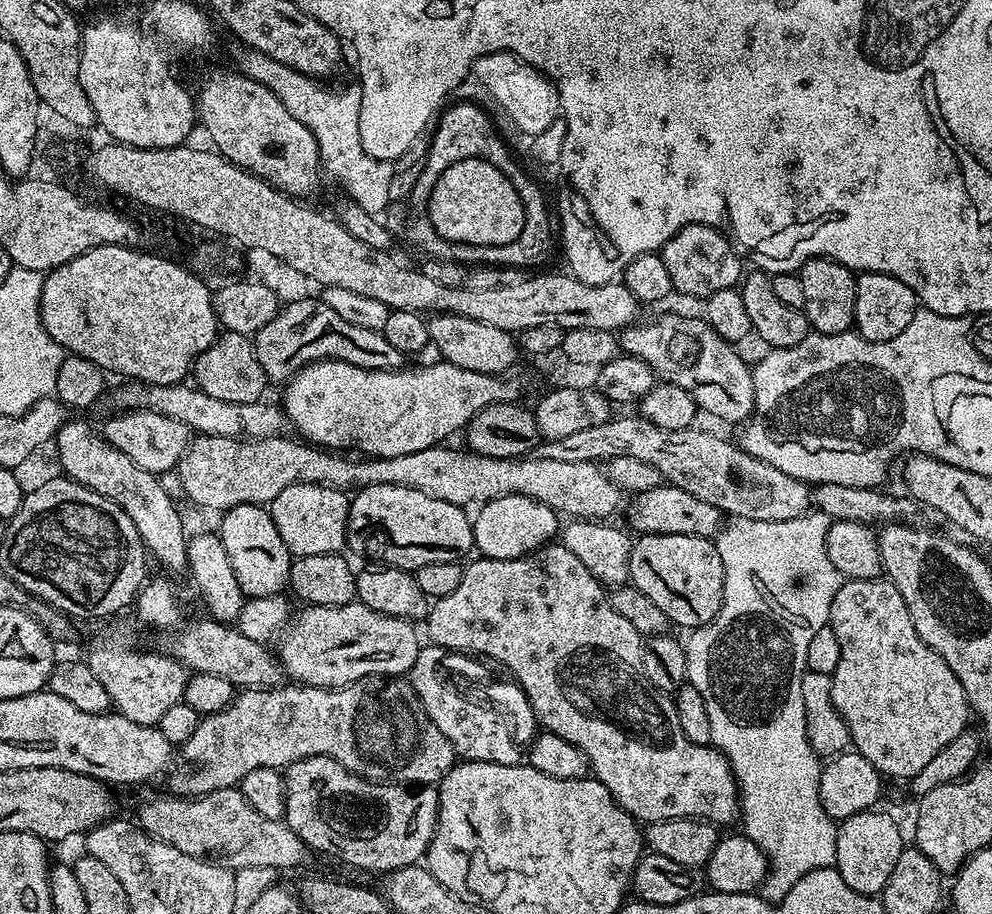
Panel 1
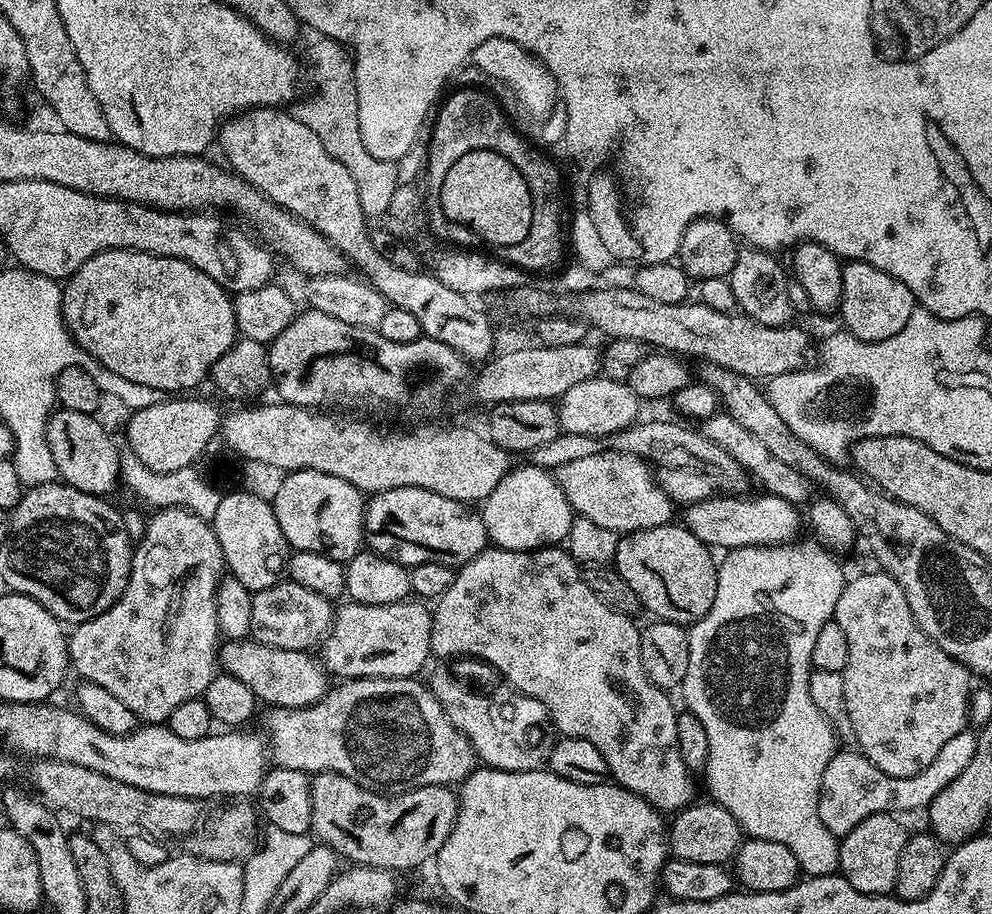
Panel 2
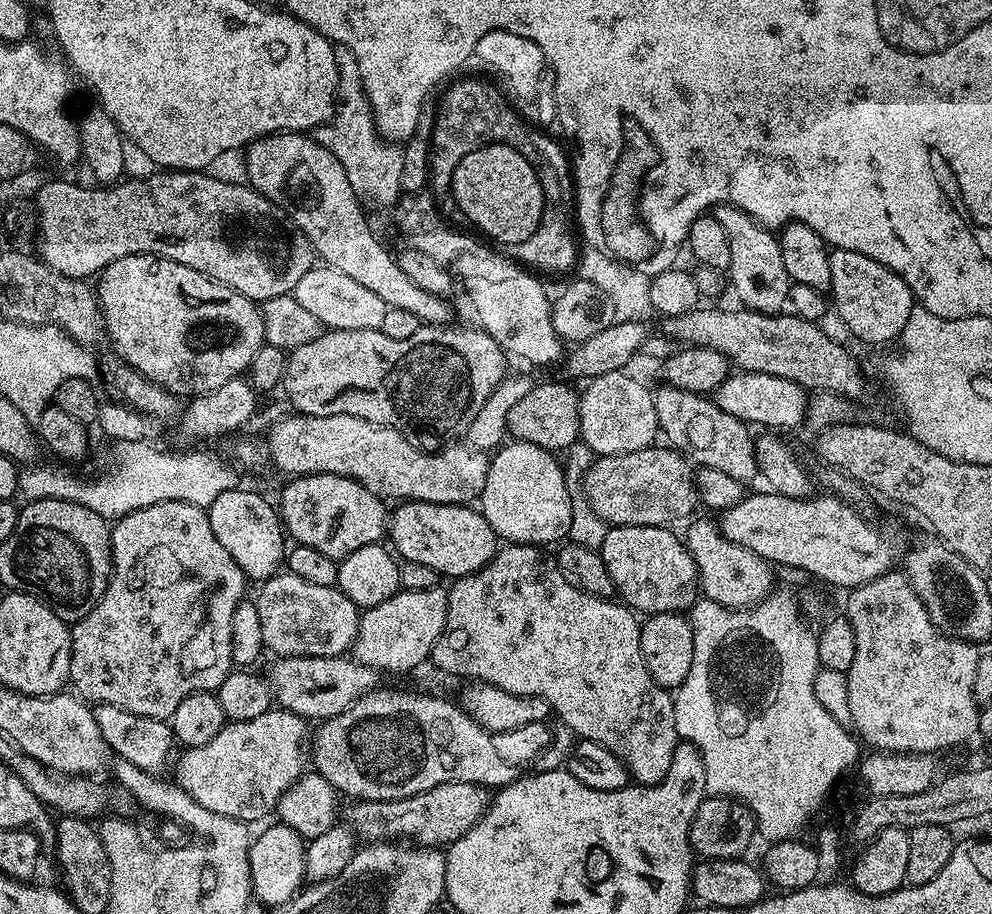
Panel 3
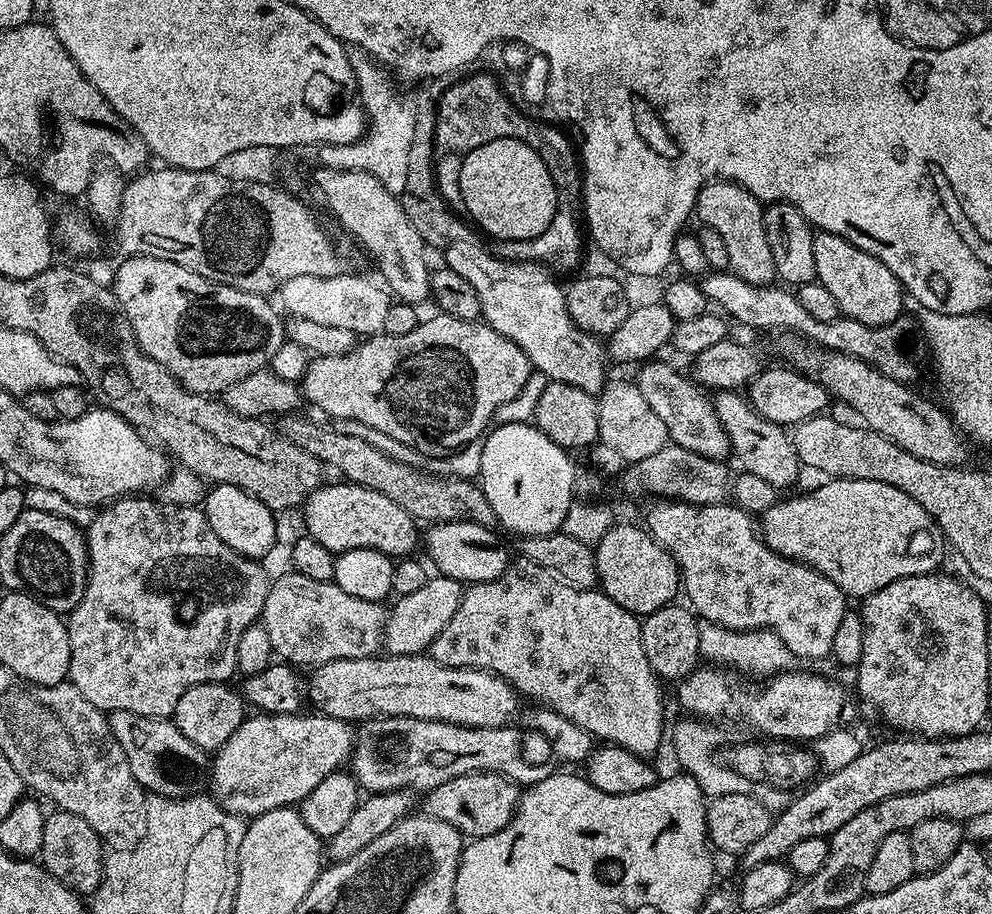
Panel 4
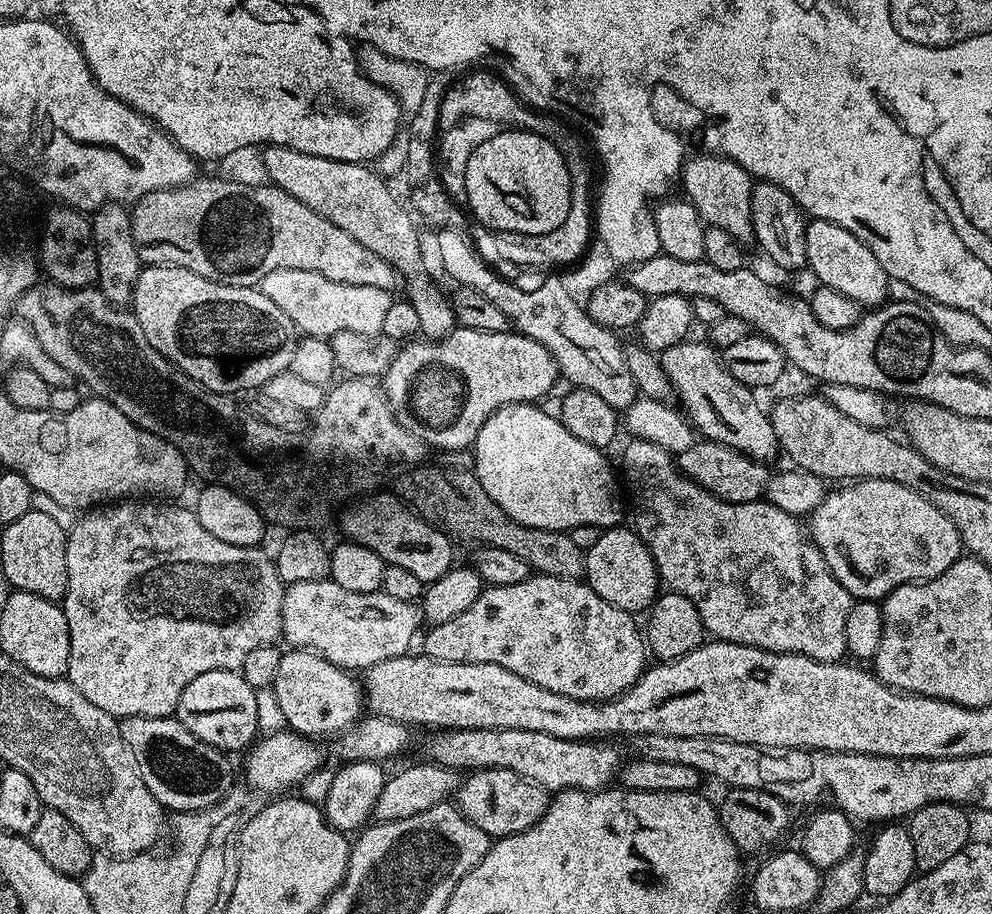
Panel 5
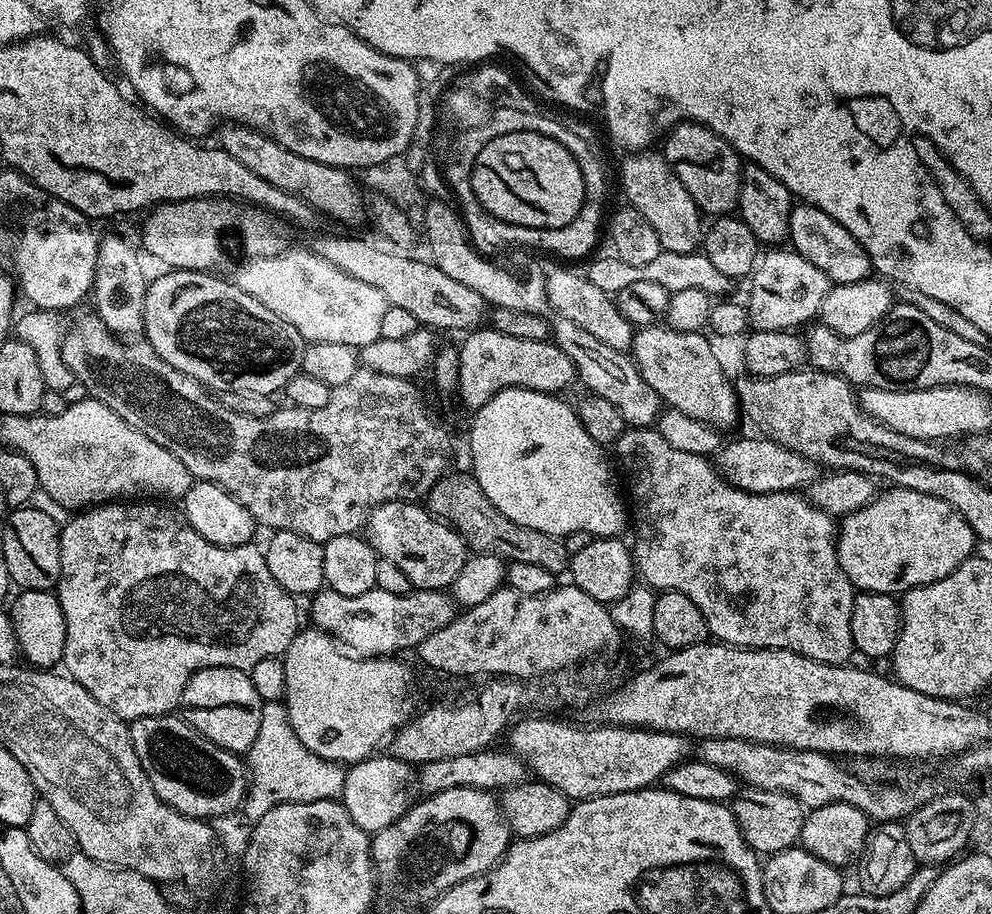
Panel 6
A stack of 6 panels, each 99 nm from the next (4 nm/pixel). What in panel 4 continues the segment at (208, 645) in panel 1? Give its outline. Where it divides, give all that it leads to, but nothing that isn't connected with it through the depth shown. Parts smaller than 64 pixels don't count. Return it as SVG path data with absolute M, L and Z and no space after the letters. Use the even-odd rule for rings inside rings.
M377 654L375 656L367 656L366 658L342 658L334 662L326 662L325 664L315 665L311 669L312 677L306 680L306 700L313 704L317 713L325 716L333 716L339 720L349 722L363 722L378 716L405 716L406 718L426 718L427 720L441 720L442 722L450 722L451 724L461 724L462 726L470 726L471 728L502 728L509 723L508 720L520 708L522 703L521 697L511 684L507 684L502 677L495 676L492 672L487 672L481 668L455 668L454 666L442 666L431 655L421 654L418 656L389 656L387 654Z

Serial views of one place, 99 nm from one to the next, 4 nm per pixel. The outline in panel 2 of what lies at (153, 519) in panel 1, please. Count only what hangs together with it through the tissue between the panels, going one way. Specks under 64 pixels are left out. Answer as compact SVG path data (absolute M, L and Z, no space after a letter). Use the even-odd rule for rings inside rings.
M60 408L48 417L46 443L54 457L56 475L63 483L74 486L91 496L107 497L121 483L121 449L116 449L112 436L96 421L93 414L78 414L78 410Z

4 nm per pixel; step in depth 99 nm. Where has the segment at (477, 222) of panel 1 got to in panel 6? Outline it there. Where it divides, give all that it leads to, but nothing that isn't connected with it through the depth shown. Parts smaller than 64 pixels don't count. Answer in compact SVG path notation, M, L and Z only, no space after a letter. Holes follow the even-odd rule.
M506 133L486 140L472 164L471 184L485 212L502 222L536 229L566 226L584 202L584 179L574 154L540 133Z

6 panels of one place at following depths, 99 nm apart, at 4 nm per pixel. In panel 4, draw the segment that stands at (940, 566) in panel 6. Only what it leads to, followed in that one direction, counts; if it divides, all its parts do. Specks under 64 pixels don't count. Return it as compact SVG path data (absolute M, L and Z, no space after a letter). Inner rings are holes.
M828 478L823 482L825 484L821 488L805 496L792 496L789 500L777 499L776 504L759 517L758 531L770 550L818 570L830 578L834 586L841 588L848 598L863 598L882 590L882 586L890 586L890 582L895 580L926 576L939 569L936 567L944 560L944 548L946 552L944 535L934 518L930 518L926 509L914 502L910 494L902 494L902 490L886 486L886 482L873 480Z

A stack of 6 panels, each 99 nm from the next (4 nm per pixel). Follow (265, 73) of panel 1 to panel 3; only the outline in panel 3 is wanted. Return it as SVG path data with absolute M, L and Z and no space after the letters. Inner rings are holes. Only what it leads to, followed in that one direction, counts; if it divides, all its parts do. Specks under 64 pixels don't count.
M338 44L334 47L334 58L340 68L336 112L327 124L315 128L314 139L326 150L330 150L338 162L342 162L342 170L346 170L346 178L350 178L350 186L361 201L368 203L369 200L380 208L391 209L402 195L403 147L399 143L385 140L376 129L376 120L372 117L372 107L364 93L364 83L360 80L354 54L350 54L346 45Z

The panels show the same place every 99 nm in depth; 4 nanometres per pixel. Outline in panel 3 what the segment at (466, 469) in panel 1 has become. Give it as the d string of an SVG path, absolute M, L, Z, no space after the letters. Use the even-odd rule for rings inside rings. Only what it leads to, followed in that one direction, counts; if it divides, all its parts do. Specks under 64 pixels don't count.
M653 446L634 450L630 454L601 456L593 459L590 470L582 481L582 495L590 502L594 514L605 520L609 526L654 526L662 528L675 525L675 520L687 521L695 508L698 508L698 493L693 465L683 452L677 452L671 446Z

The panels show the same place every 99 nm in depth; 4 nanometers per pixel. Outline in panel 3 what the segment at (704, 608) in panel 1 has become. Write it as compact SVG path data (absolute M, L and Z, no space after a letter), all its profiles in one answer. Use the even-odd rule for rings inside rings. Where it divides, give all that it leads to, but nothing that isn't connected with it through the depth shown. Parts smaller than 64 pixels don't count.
M626 526L609 527L606 542L599 548L606 570L614 582L619 599L640 614L653 612L687 613L697 603L700 575L687 543L672 533L671 527Z

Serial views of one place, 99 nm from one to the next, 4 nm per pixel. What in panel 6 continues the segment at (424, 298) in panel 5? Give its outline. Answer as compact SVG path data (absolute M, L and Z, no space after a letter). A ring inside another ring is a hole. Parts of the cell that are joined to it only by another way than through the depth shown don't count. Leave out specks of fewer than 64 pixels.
M227 123L219 129L218 146L231 157L237 158L242 166L266 178L271 185L303 197L308 204L314 205L323 215L330 215L344 224L356 224L366 216L366 200L349 171L330 167L328 164L302 158L292 150L286 150L280 143L274 142L260 129L246 127L243 124Z

